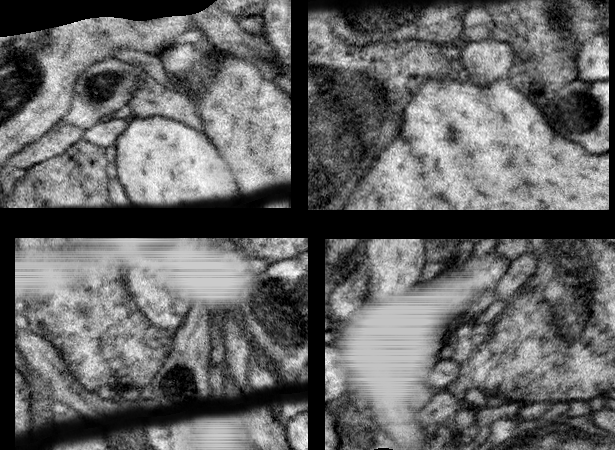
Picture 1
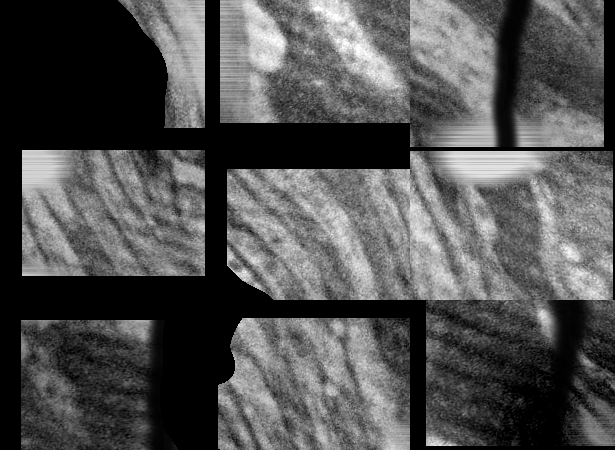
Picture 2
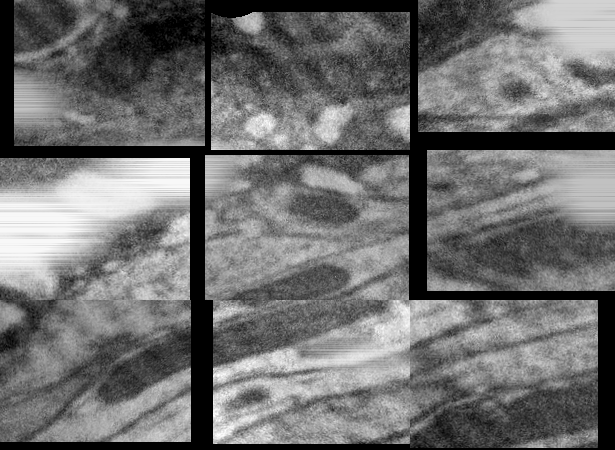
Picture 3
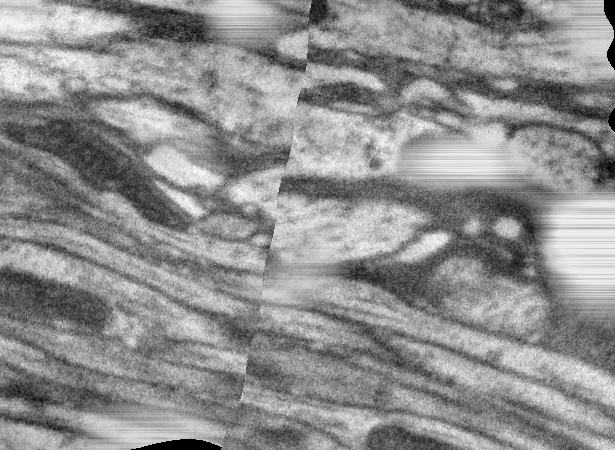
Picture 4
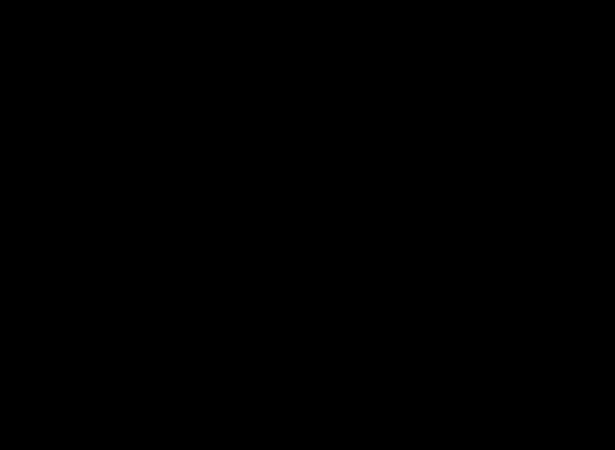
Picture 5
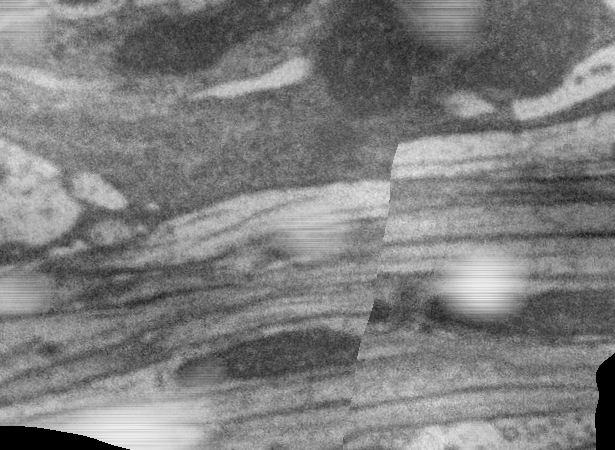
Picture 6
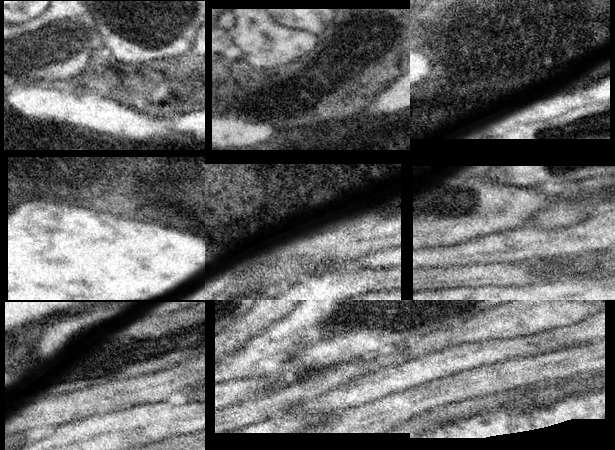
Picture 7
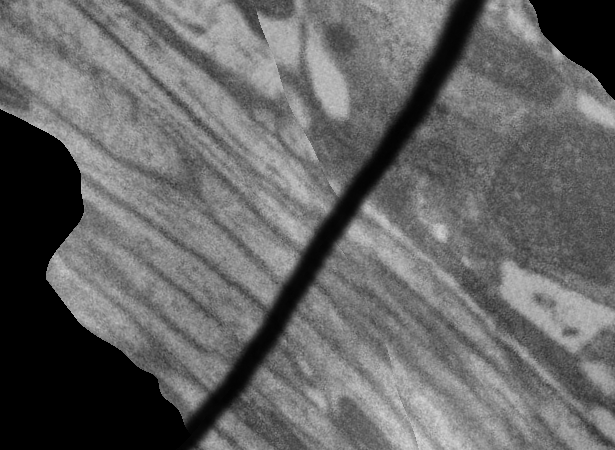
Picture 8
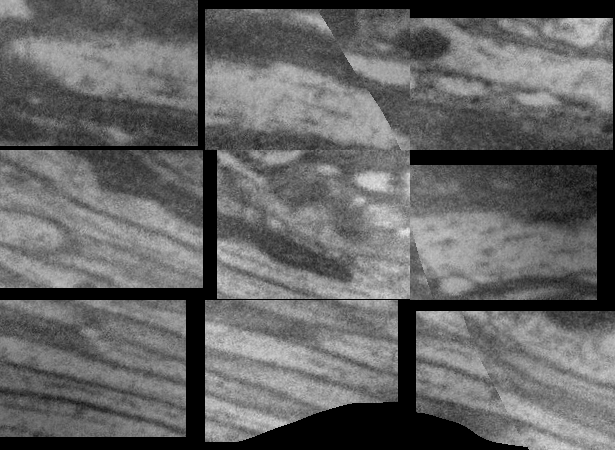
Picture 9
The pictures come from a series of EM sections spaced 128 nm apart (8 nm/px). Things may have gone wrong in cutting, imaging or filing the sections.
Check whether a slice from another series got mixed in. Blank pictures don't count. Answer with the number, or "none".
1

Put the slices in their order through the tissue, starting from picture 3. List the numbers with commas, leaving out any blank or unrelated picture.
3, 8, 6, 7, 2, 9, 4

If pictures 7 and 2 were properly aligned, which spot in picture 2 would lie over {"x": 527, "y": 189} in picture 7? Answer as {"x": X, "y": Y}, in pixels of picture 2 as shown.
{"x": 240, "y": 20}

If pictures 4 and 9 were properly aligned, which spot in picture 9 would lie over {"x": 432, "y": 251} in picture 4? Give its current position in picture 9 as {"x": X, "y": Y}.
{"x": 522, "y": 289}

